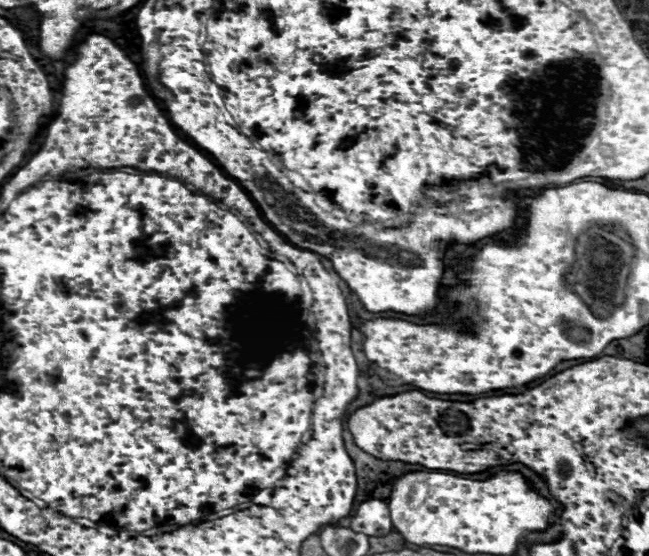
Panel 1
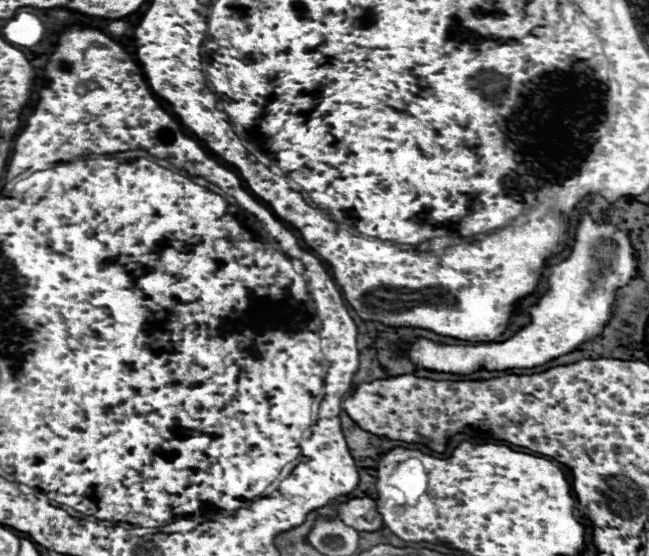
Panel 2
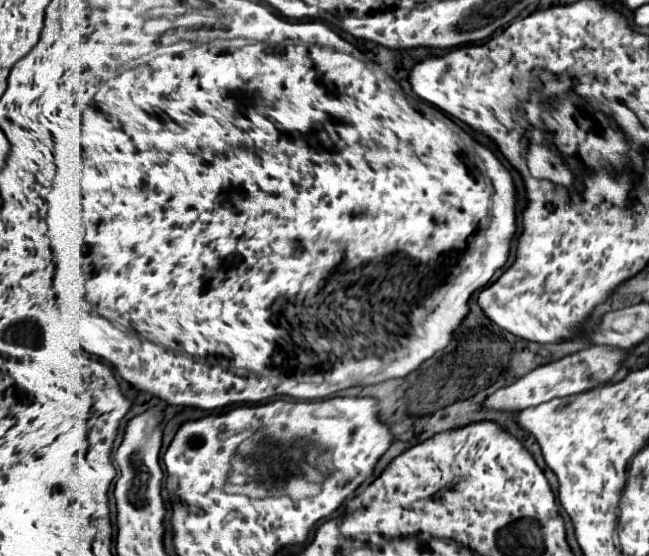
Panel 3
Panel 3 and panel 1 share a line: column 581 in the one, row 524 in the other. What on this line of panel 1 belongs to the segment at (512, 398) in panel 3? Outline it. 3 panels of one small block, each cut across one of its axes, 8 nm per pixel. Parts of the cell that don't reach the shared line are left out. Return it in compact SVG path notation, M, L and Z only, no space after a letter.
M378 498L362 502L350 522L350 528L366 536L386 536L392 530L388 504Z

